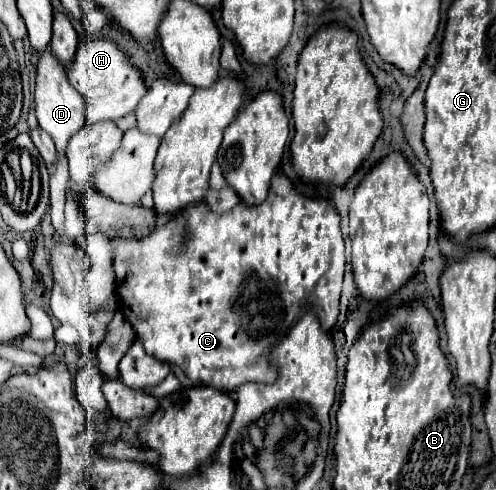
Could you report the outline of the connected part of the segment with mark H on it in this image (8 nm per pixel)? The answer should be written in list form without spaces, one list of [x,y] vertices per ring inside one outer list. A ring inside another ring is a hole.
[[[102,35],[80,45],[72,65],[68,65],[68,81],[86,101],[86,125],[96,121],[118,121],[124,115],[134,113],[136,105],[148,93],[144,75],[136,65],[130,63],[130,55],[124,53],[114,39]]]

